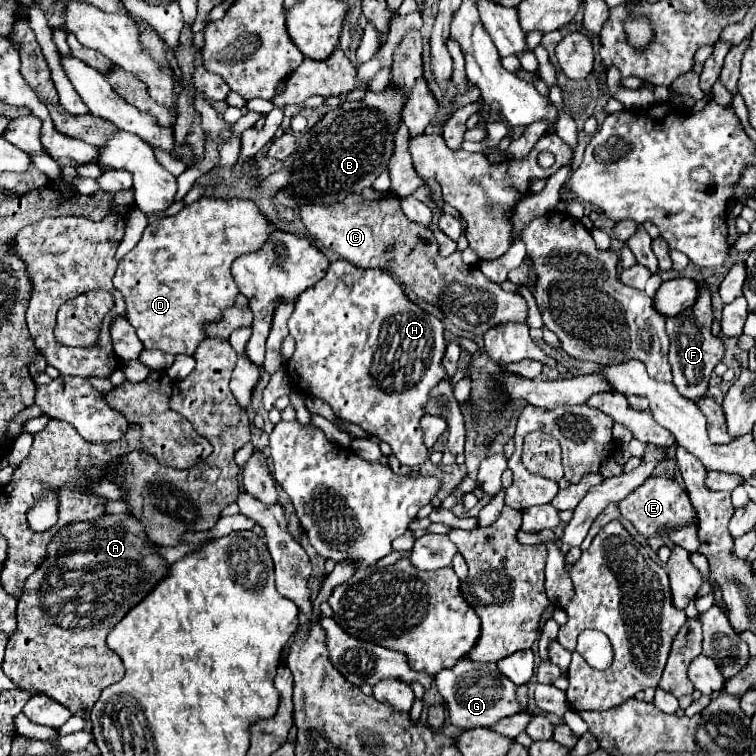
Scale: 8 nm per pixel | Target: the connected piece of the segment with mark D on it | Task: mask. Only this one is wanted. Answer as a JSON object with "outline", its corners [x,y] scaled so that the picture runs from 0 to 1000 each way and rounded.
{"outline":[[[266,261],[242,274],[234,284],[202,290],[187,319],[163,340],[152,361],[152,380],[163,388],[168,401],[168,422],[179,433],[192,462],[210,462],[226,470],[255,470],[263,454],[274,446],[271,433],[295,422],[295,409],[308,406],[316,390],[313,374],[306,364],[306,351],[324,335],[337,335],[361,308],[361,292],[327,263],[287,263]]]}

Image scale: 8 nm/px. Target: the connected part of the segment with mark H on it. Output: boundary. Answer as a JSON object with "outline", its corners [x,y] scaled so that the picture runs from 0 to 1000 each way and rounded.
{"outline":[[[448,343],[435,351],[433,364],[419,377],[398,388],[382,422],[382,438],[393,451],[393,462],[380,480],[380,493],[393,515],[433,530],[446,552],[475,562],[480,570],[517,589],[533,615],[546,618],[565,607],[554,557],[562,549],[570,515],[589,501],[586,470],[591,454],[583,422],[546,401],[530,377],[507,356],[472,356],[462,345]]]}

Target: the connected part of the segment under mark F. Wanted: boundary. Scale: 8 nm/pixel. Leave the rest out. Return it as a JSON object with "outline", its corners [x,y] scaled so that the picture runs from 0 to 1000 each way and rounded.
{"outline":[[[927,374],[925,396],[914,409],[906,409],[896,419],[882,422],[882,440],[888,448],[888,464],[885,464],[885,483],[890,488],[890,509],[896,517],[906,517],[906,525],[914,530],[922,530],[933,522],[940,491],[946,483],[956,475],[956,451],[940,443],[940,427],[943,427],[943,411],[940,411],[940,388]]]}

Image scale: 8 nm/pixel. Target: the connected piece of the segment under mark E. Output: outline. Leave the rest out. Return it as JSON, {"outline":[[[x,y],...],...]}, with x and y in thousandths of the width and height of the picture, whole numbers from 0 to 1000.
{"outline":[[[872,628],[872,631],[858,631],[845,647],[840,647],[832,657],[827,657],[819,665],[821,681],[837,692],[837,697],[851,708],[851,710],[874,710],[890,705],[890,700],[901,700],[901,694],[911,694],[911,689],[922,689],[922,679],[911,663],[911,655],[906,647],[888,631]]]}

